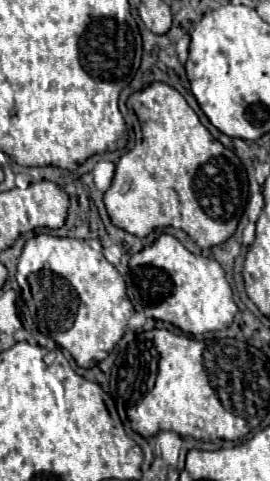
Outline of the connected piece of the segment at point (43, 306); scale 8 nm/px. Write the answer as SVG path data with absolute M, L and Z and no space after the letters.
M36 235L26 241L24 251L18 259L18 271L30 271L28 285L32 289L32 297L38 309L38 327L44 335L48 335L60 347L68 349L78 367L90 369L108 357L114 345L122 339L134 307L126 295L126 283L122 275L112 263L106 261L106 257L102 255L102 245L98 241L96 245L92 245L84 239Z

